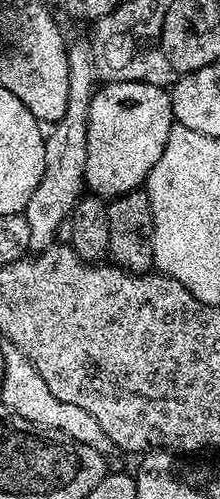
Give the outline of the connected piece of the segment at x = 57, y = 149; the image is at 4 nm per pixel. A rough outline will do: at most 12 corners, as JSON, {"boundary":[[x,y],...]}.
{"boundary":[[72,41],[69,105],[45,134],[45,172],[25,217],[46,250],[85,190],[93,48]]}

